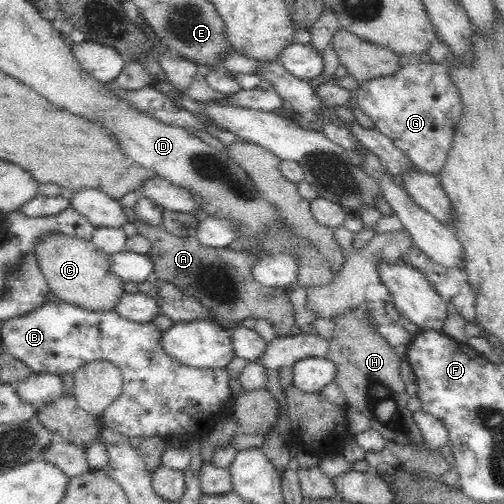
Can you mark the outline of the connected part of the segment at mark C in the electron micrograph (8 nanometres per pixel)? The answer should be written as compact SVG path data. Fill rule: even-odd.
M50 235L40 240L34 248L40 270L48 283L49 290L58 299L75 304L86 310L112 311L124 291L124 281L111 271L107 254L98 250L92 241L68 235Z

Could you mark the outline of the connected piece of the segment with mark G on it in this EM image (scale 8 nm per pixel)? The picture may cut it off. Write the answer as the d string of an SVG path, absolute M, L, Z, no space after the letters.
M412 59L408 65L400 66L395 75L362 82L355 92L355 99L360 110L376 124L376 129L392 139L394 145L402 149L414 165L428 174L439 176L450 150L455 128L463 115L462 101L458 95L458 89L450 81L450 72L448 72L446 62L422 63L419 59Z

